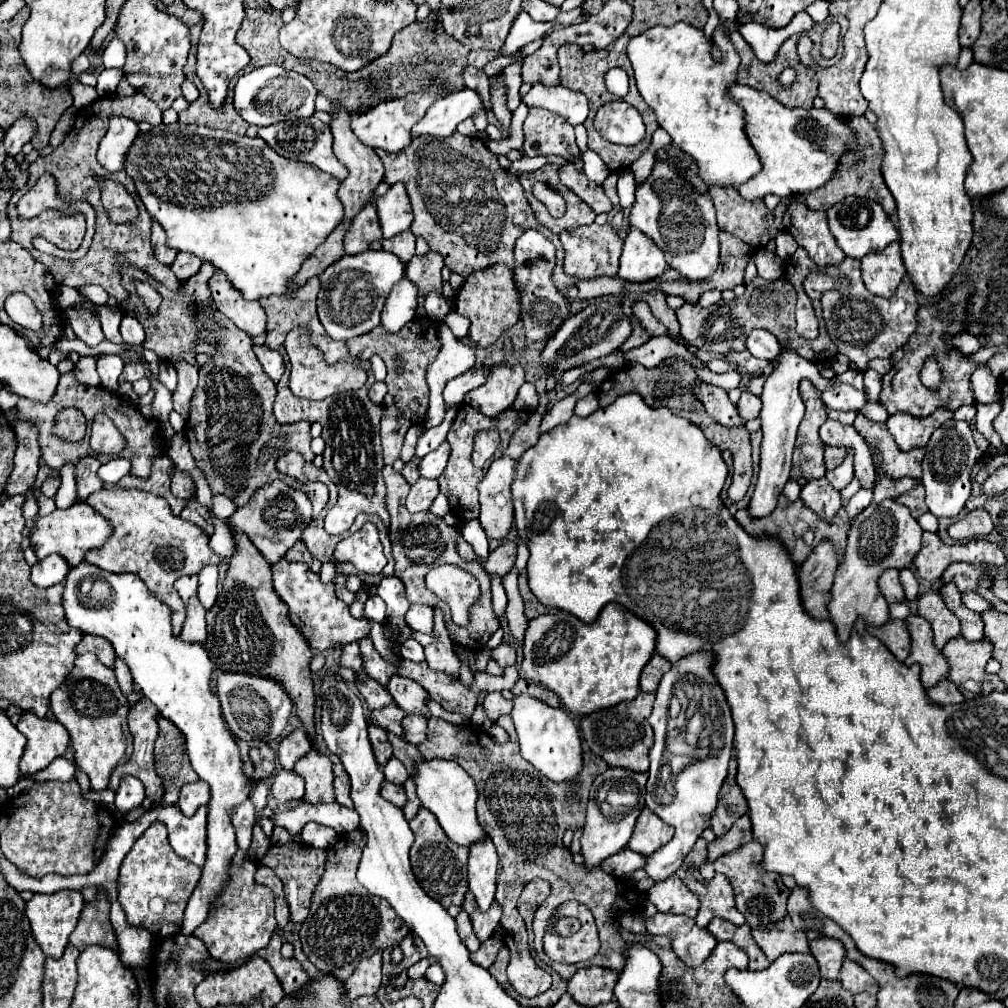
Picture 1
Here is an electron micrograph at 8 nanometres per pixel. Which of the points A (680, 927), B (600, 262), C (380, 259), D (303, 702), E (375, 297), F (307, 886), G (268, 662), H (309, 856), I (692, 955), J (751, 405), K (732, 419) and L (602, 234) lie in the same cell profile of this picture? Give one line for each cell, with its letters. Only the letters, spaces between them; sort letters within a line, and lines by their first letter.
A I
B L
C E
D G
F H
J
K

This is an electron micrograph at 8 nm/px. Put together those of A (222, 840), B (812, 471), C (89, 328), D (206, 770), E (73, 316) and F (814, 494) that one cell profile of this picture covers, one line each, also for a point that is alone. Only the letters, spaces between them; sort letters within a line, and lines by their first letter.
A D
B
C E
F

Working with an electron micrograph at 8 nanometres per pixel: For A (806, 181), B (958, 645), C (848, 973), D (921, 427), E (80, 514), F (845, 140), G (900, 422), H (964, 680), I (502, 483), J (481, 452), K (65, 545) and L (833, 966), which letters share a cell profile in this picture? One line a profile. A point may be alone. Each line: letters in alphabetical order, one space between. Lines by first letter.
A F
B H
C
D G
E K
I
J
L

